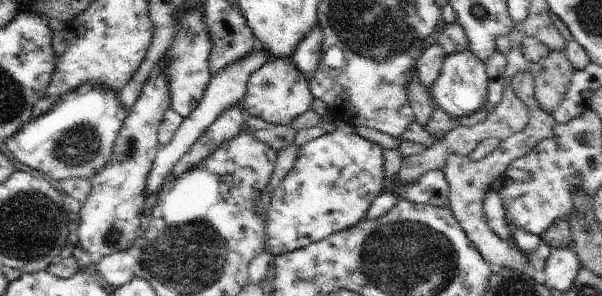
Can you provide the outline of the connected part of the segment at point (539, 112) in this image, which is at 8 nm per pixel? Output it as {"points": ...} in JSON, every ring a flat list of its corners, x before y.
{"points":[[533,96,525,100,529,110,528,123,514,135,500,141,499,146,487,157,480,161,471,160,468,156,451,156,440,168,445,175,449,186,448,204,449,210,455,215,463,230,467,233,469,240,479,250,483,260,486,260,492,268,509,267,512,269,527,270,528,256,514,247,512,243,506,243,499,238,486,223,484,215,484,196,487,187,495,180,501,178,507,167,515,159,526,155,540,140,551,136,553,127,556,125,551,113,548,113]]}

